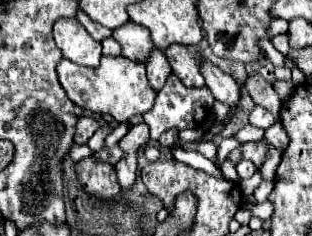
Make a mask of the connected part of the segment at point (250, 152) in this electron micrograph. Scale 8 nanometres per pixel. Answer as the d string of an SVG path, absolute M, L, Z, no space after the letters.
M248 142L248 144L242 144L242 154L246 160L254 162L256 168L260 168L268 156L268 148L264 142Z

